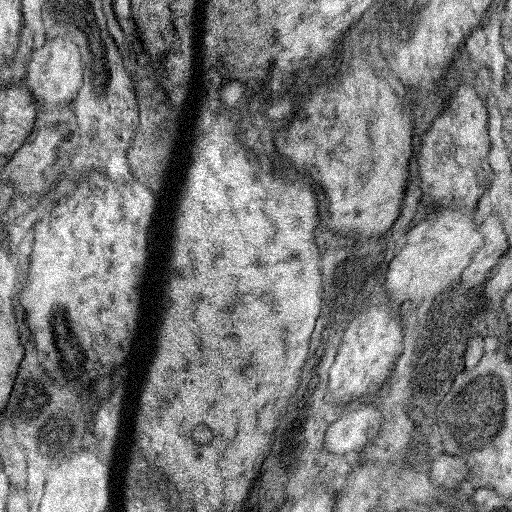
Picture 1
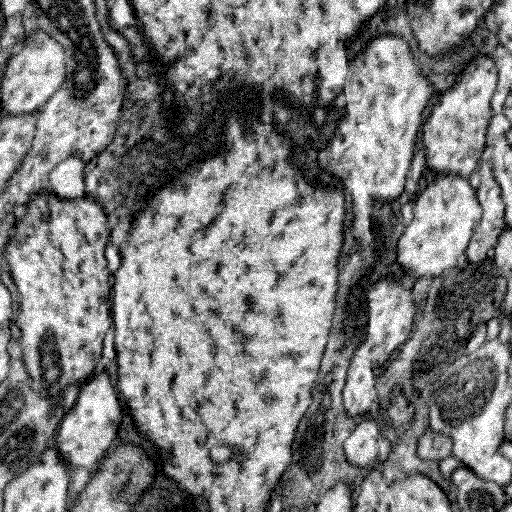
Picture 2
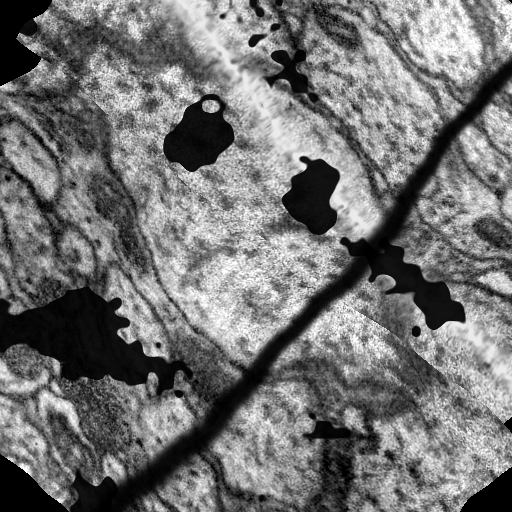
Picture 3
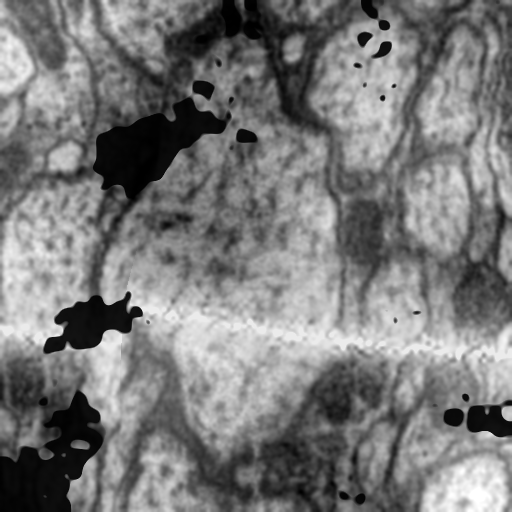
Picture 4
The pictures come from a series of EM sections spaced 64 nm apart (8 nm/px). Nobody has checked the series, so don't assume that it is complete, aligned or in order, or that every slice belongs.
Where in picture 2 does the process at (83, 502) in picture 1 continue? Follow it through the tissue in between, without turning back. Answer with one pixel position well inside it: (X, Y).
(35, 503)

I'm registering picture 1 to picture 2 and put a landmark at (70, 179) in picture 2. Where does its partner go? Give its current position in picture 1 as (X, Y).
(116, 157)

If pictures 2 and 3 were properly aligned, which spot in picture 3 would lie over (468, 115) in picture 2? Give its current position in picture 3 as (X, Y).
(180, 487)

